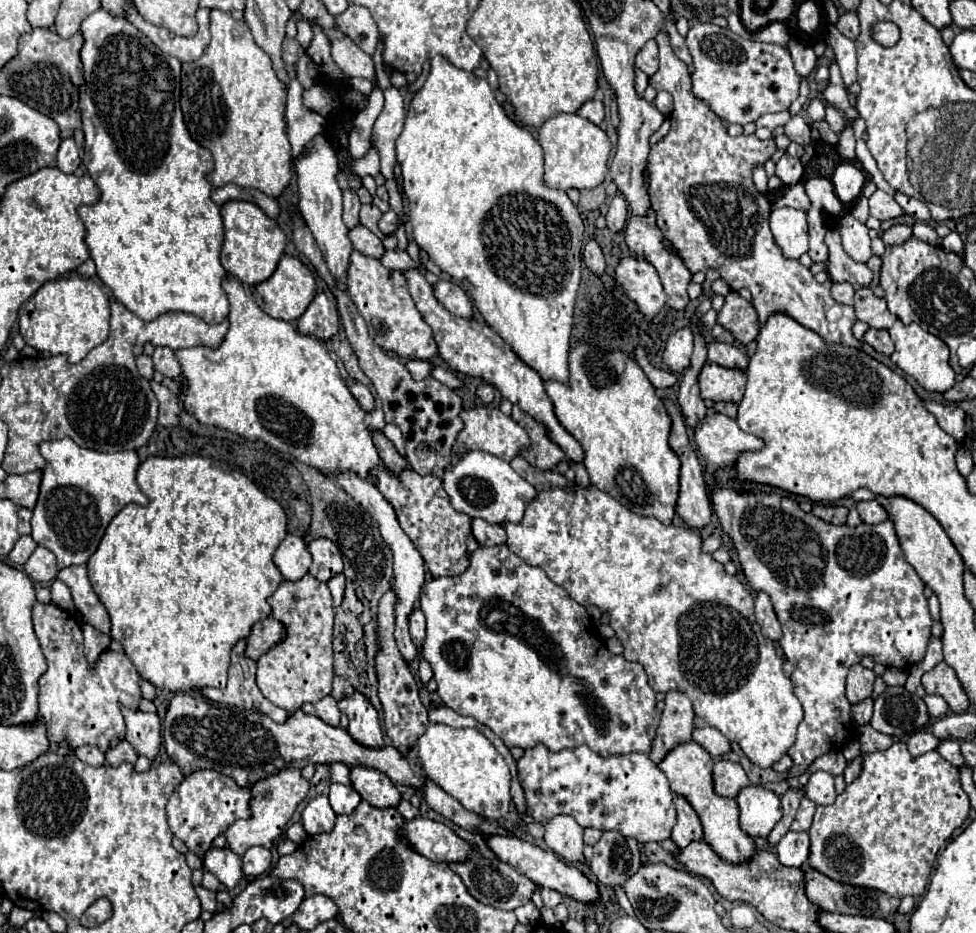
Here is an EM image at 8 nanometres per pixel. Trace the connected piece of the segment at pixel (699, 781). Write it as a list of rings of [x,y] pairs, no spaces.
[[[688,741],[688,743],[674,747],[658,767],[668,777],[670,789],[678,795],[684,795],[688,799],[688,803],[694,807],[694,811],[698,813],[702,827],[704,827],[702,839],[712,847],[712,851],[716,855],[720,855],[722,859],[726,859],[726,863],[746,863],[746,861],[754,859],[756,843],[748,833],[744,833],[740,829],[740,823],[738,823],[740,815],[738,815],[736,799],[720,797],[714,791],[712,765],[714,765],[714,759],[710,757],[710,753],[704,751],[696,741]]]

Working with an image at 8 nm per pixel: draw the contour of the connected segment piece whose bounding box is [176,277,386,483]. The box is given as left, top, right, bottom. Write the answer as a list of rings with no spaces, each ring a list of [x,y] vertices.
[[[228,277],[222,287],[230,301],[230,329],[224,343],[218,349],[190,347],[176,351],[184,379],[184,385],[180,387],[182,407],[202,425],[214,425],[226,431],[234,431],[236,435],[242,435],[250,441],[262,441],[276,451],[294,455],[298,461],[326,475],[336,477],[340,473],[352,471],[358,477],[376,483],[376,477],[372,477],[370,471],[382,465],[382,459],[372,443],[372,435],[374,431],[382,431],[386,427],[382,409],[376,407],[372,411],[364,411],[358,405],[358,401],[344,385],[340,371],[322,341],[312,335],[300,335],[294,325],[264,313],[254,303],[252,293],[240,281]]]

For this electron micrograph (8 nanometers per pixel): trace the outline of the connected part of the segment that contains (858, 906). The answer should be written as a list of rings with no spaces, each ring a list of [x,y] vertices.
[[[804,867],[804,887],[806,887],[806,895],[812,903],[816,903],[818,907],[822,907],[822,911],[838,911],[844,915],[866,915],[866,917],[888,917],[892,913],[896,913],[900,899],[894,899],[882,891],[876,889],[866,889],[866,887],[852,887],[852,885],[844,885],[838,881],[832,881],[830,877]]]

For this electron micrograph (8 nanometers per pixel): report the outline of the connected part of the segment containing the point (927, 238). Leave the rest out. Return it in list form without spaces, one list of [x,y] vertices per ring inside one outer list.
[[[916,223],[912,229],[914,229],[914,237],[924,241],[924,243],[930,243],[930,245],[940,245],[942,243],[942,237],[938,237],[932,223]]]

